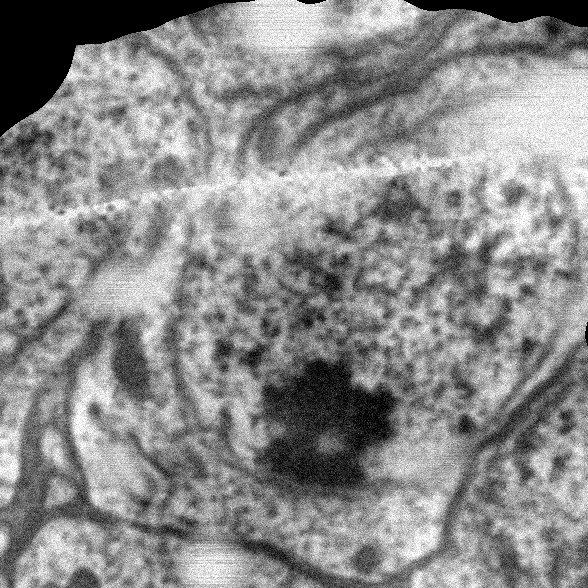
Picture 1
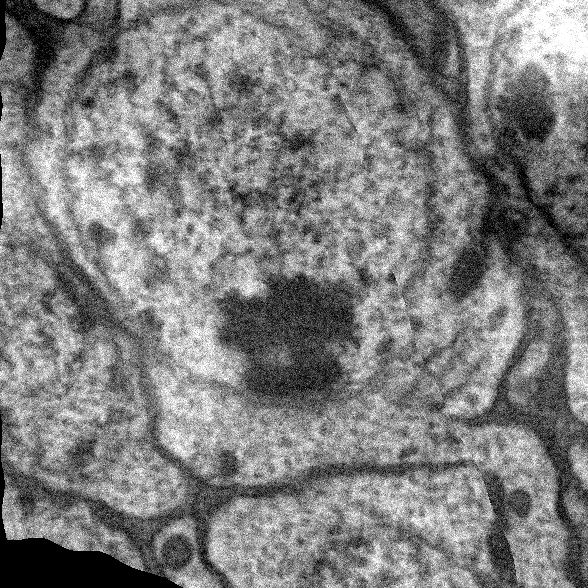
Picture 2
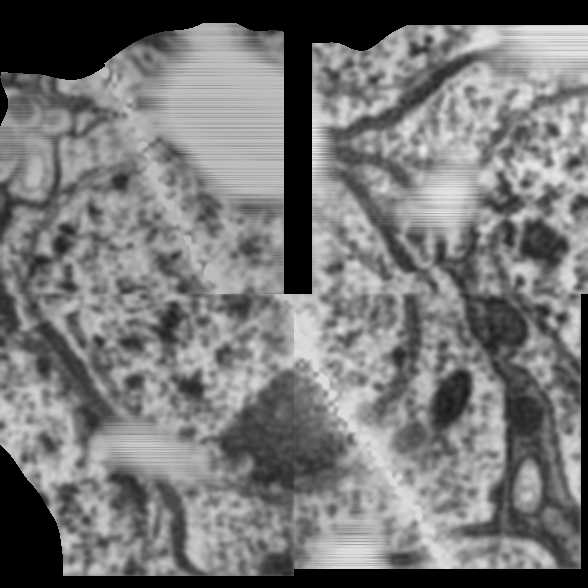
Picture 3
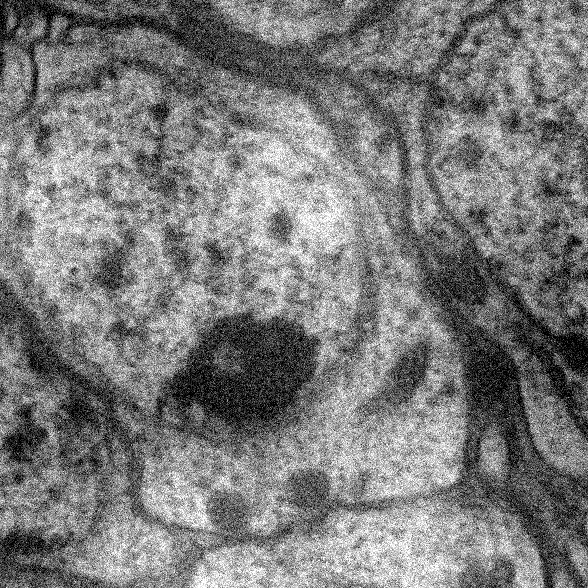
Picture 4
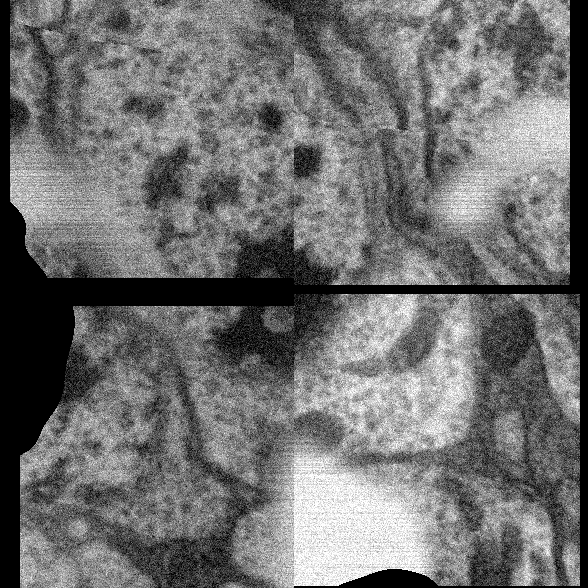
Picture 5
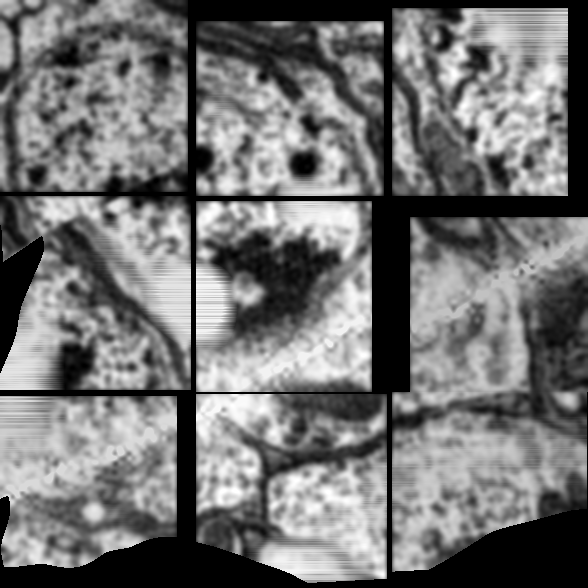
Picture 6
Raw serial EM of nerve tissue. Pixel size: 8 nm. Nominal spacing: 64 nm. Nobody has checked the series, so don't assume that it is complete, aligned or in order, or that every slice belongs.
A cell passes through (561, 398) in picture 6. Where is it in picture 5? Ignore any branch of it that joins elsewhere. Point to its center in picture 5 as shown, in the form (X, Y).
(509, 434)

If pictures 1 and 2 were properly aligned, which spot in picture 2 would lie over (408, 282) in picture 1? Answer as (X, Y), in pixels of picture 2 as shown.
(224, 184)

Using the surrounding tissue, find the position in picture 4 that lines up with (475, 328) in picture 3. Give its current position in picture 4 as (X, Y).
(437, 290)

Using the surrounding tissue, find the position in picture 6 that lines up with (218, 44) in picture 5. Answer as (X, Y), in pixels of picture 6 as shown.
(170, 69)

